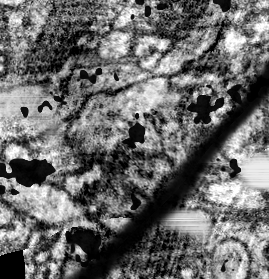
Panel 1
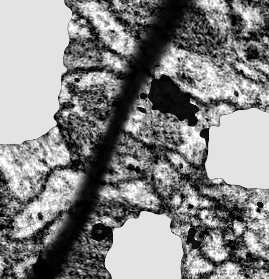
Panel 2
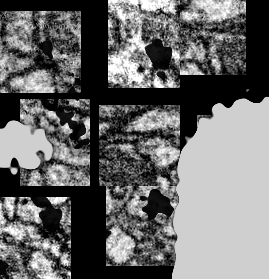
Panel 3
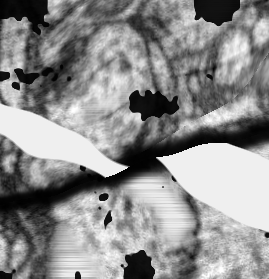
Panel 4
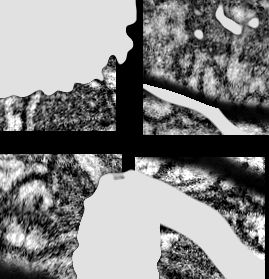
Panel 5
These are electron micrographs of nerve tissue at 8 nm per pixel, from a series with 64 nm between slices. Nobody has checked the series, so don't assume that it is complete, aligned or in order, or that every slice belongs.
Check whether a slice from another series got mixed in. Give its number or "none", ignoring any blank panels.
4

